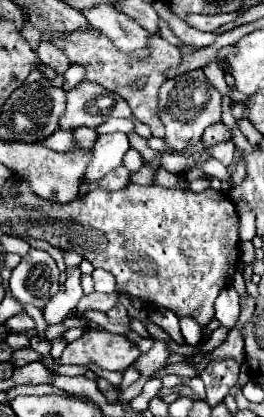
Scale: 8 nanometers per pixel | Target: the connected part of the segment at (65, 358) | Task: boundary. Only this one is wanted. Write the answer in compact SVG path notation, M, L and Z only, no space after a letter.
M86 330L82 338L70 342L64 348L60 364L78 364L78 366L94 364L100 370L124 372L128 366L136 362L138 356L140 356L138 346L128 342L124 336Z

